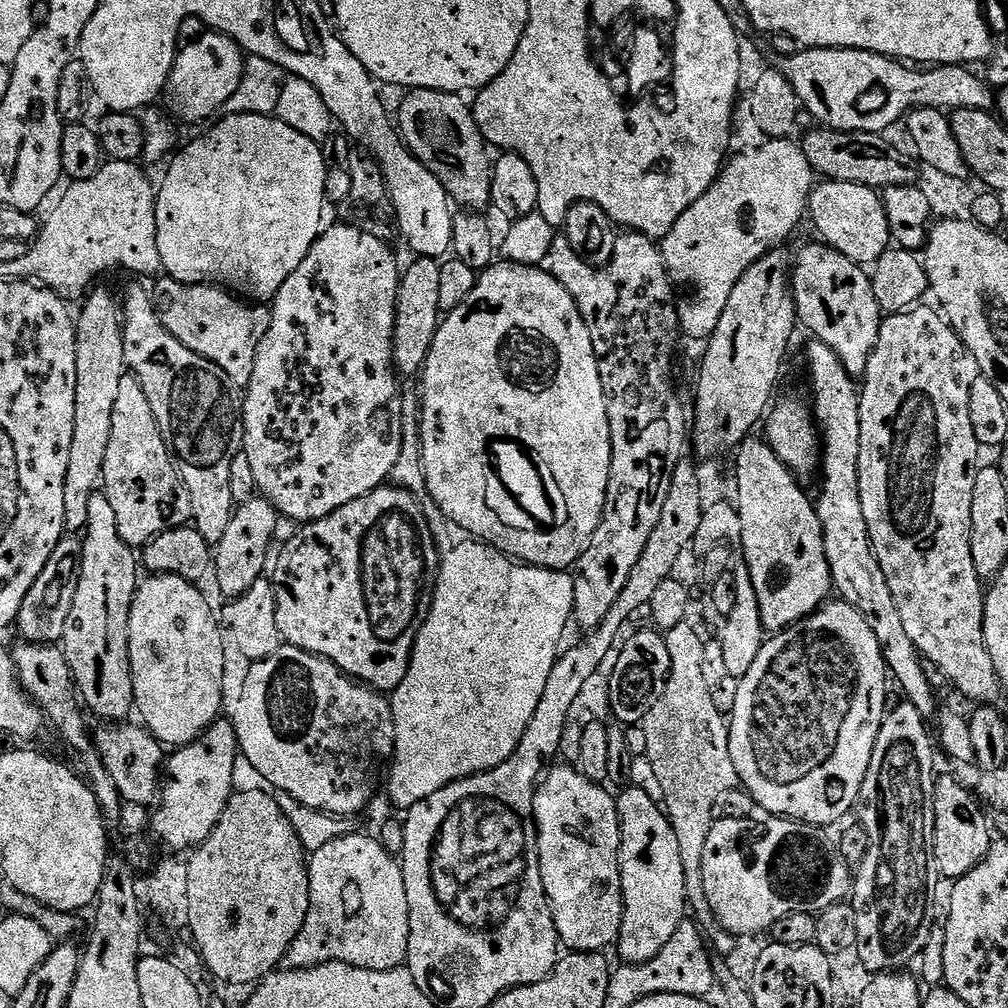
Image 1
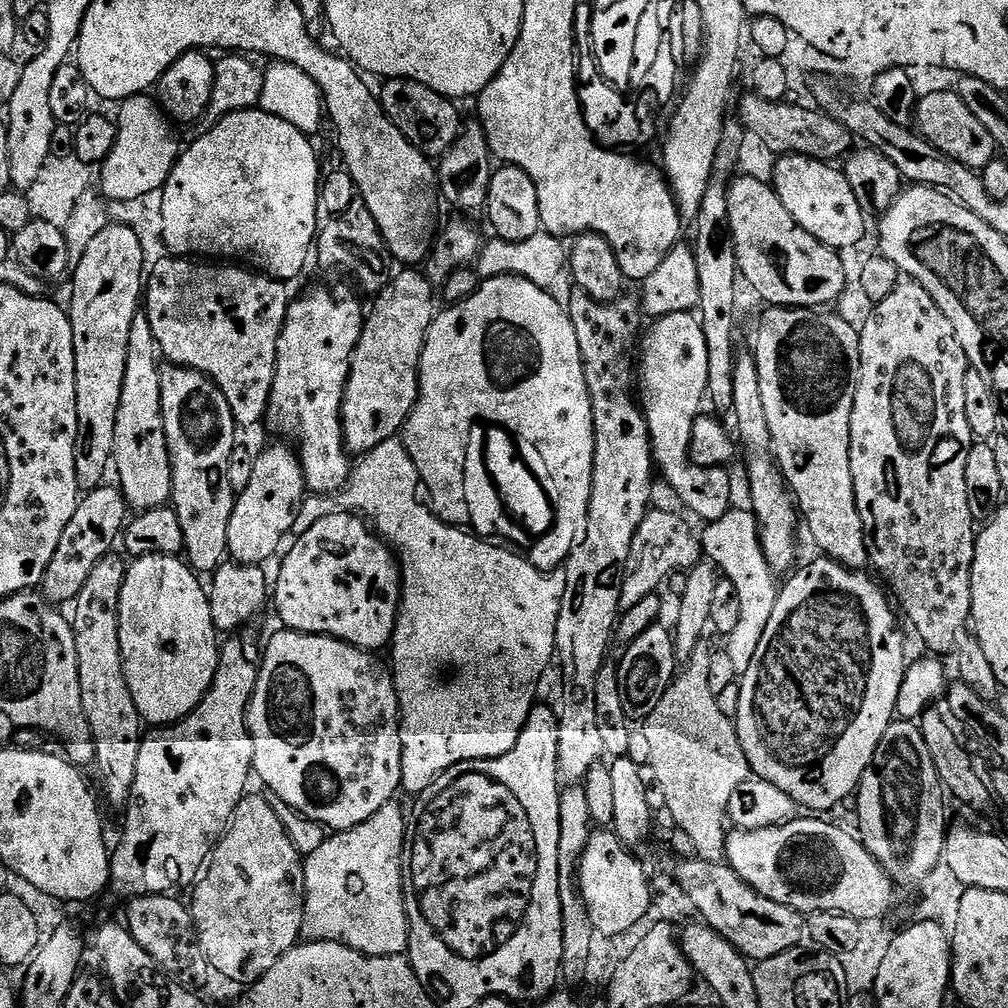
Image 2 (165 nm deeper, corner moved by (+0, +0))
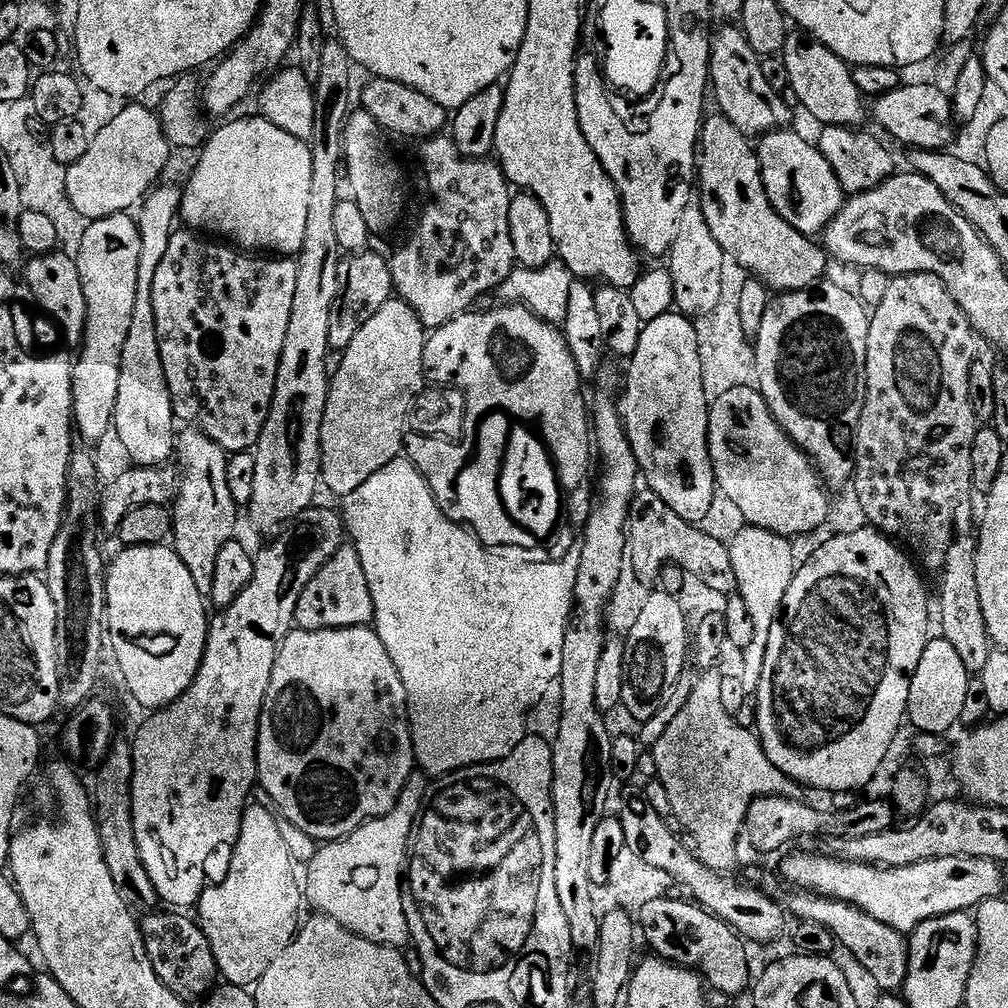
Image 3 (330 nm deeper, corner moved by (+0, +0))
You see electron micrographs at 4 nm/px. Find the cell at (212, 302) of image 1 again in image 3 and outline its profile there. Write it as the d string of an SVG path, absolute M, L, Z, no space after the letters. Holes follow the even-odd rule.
M192 230L173 231L166 246L166 254L154 274L154 286L150 290L152 304L150 311L156 319L156 341L160 347L160 357L164 367L164 377L170 390L172 411L181 421L199 430L229 454L255 449L260 443L260 435L266 426L266 418L272 409L272 399L276 393L276 375L282 358L282 346L286 342L286 330L290 330L290 314L294 310L294 292L298 286L299 263L292 258L261 258L247 251L237 251L224 242L213 242Z

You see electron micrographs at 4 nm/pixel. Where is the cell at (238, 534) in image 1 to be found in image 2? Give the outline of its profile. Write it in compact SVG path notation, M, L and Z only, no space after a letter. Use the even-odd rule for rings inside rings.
M276 444L259 453L246 490L236 496L228 527L228 556L238 564L267 565L267 560L281 551L284 535L291 533L305 495L304 467L293 449L291 452L286 445Z

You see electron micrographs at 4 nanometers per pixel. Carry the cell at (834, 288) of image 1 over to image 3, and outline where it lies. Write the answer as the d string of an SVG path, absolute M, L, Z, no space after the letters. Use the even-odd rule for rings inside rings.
M723 114L709 115L700 129L698 145L698 203L710 226L710 234L718 238L718 246L733 255L747 273L767 284L777 293L811 290L825 279L830 257L815 239L803 236L772 208L760 173L760 157L753 141L739 132Z

